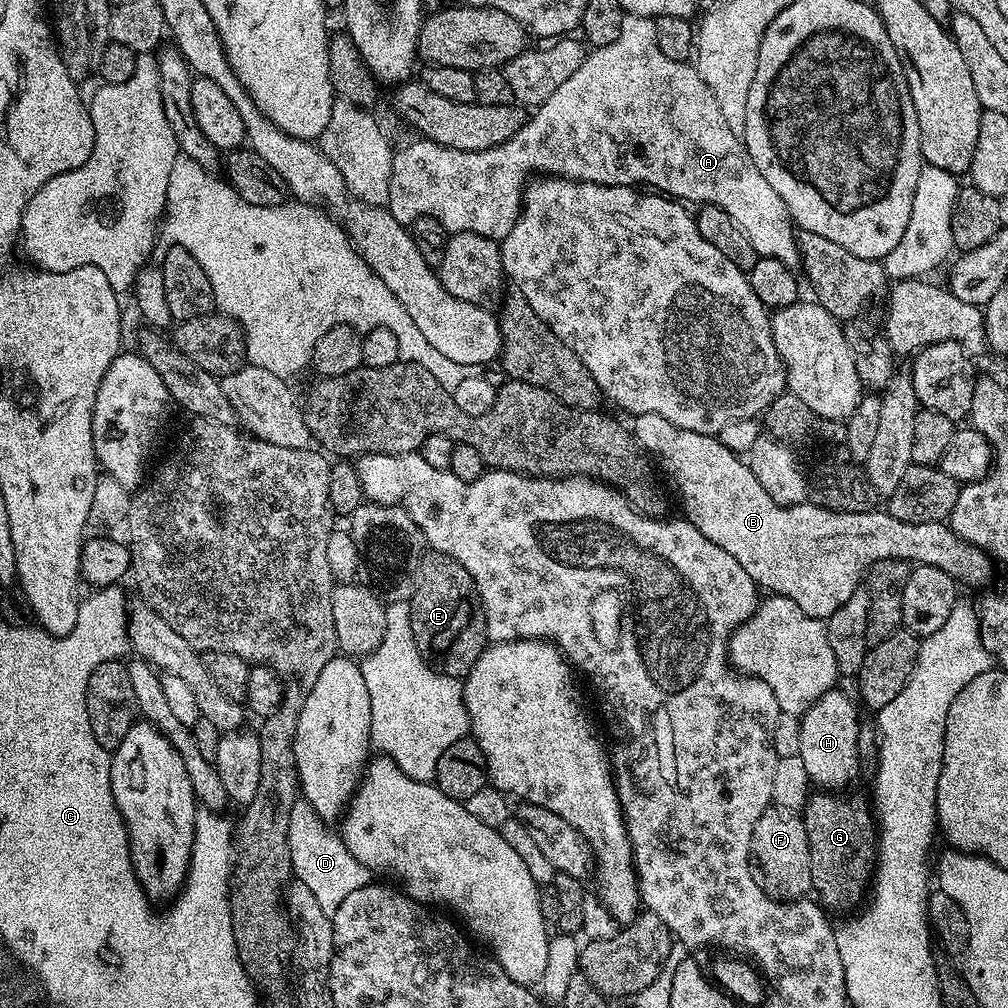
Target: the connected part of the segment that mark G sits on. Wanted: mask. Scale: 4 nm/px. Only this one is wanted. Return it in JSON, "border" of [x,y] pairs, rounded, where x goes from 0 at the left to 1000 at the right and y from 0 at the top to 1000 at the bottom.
{"border":[[[810,784],[803,789],[802,797],[796,803],[800,835],[804,835],[806,885],[809,892],[825,907],[852,902],[869,864],[871,821],[862,795],[860,798],[853,790],[837,789],[841,788]]]}

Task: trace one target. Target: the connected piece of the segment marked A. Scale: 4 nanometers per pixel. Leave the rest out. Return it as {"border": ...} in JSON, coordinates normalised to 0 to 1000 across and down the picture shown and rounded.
{"border":[[[619,15],[613,38],[609,38],[605,46],[587,48],[577,65],[573,65],[502,141],[486,149],[459,151],[432,143],[430,139],[413,137],[402,151],[394,150],[389,156],[389,182],[383,205],[402,224],[417,214],[430,214],[444,232],[468,230],[499,240],[516,215],[520,188],[529,173],[576,179],[582,183],[644,183],[647,186],[644,188],[664,196],[711,202],[728,216],[736,232],[744,236],[751,255],[772,256],[772,260],[787,268],[795,265],[794,239],[782,206],[776,196],[768,192],[768,185],[756,177],[756,169],[748,165],[748,157],[744,157],[737,138],[724,129],[708,93],[704,93],[704,85],[696,81],[690,66],[661,58],[661,54],[653,50],[648,17]]]}

